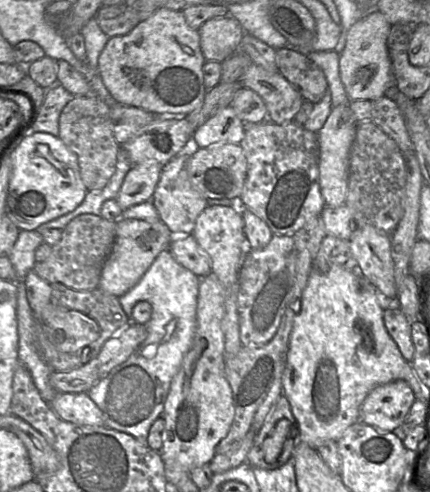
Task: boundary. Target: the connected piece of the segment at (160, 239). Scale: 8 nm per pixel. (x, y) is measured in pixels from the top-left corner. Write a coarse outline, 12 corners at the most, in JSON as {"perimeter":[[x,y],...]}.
{"perimeter":[[116,220],[98,288],[118,298],[173,236],[162,221]]}

